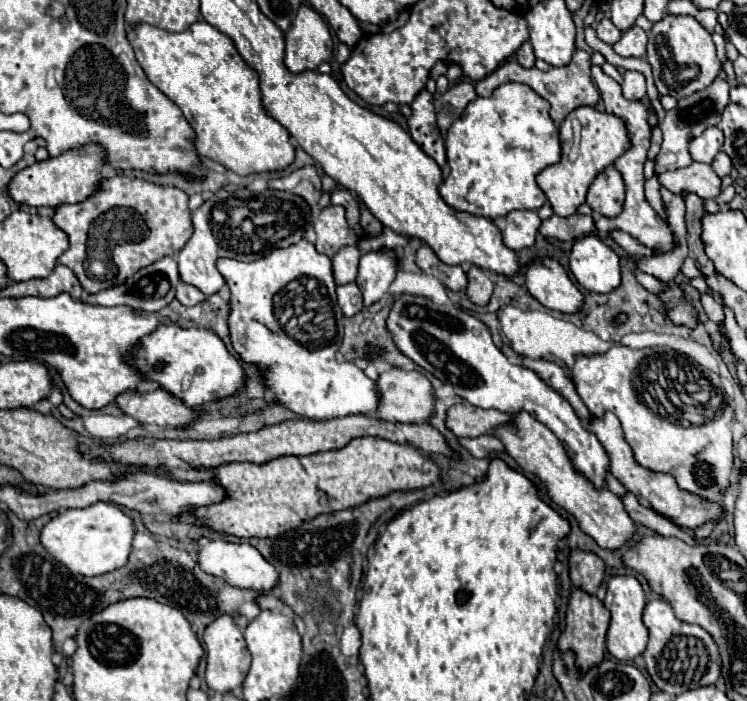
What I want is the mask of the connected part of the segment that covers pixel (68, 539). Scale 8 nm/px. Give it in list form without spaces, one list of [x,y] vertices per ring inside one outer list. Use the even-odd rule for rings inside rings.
[[[109,502],[91,504],[89,508],[69,508],[51,518],[41,530],[43,548],[65,568],[83,576],[99,576],[121,568],[131,552],[135,534],[133,520]]]

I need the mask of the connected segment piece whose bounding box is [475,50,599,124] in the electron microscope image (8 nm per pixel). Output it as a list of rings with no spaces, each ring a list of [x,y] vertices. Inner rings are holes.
[[[575,50],[573,54],[573,60],[567,64],[567,66],[561,66],[561,68],[549,68],[547,72],[541,72],[537,68],[523,68],[519,66],[515,60],[507,60],[505,64],[501,64],[501,68],[497,68],[493,74],[481,78],[479,82],[475,82],[475,92],[477,96],[491,96],[491,92],[505,84],[505,82],[521,82],[521,84],[527,84],[531,86],[541,98],[545,98],[549,104],[551,104],[551,118],[561,124],[565,120],[565,116],[579,108],[579,106],[597,106],[599,102],[599,90],[595,88],[593,80],[591,80],[591,54],[587,54],[585,50]]]

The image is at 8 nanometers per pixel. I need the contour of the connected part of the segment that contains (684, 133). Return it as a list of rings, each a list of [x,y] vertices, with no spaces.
[[[717,78],[711,86],[707,86],[705,90],[689,96],[689,98],[683,98],[677,102],[677,106],[673,110],[667,112],[665,120],[659,124],[661,132],[663,132],[663,144],[661,144],[661,150],[659,154],[675,154],[675,162],[673,164],[659,164],[657,166],[657,172],[665,172],[665,170],[675,170],[675,168],[681,168],[681,166],[689,166],[693,160],[687,152],[687,144],[691,138],[699,136],[705,128],[709,126],[715,126],[721,118],[721,112],[723,108],[729,104],[729,84],[721,78]]]

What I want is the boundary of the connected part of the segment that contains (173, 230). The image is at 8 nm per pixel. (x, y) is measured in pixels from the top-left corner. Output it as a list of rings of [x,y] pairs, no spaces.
[[[117,174],[113,178],[103,178],[93,192],[83,202],[77,204],[63,204],[53,214],[53,224],[61,228],[69,238],[69,248],[59,256],[59,264],[73,270],[77,280],[81,282],[83,290],[93,294],[117,284],[123,284],[129,276],[133,276],[137,270],[161,260],[163,256],[173,256],[179,252],[185,242],[193,234],[191,226],[191,210],[187,206],[187,194],[169,188],[169,186],[157,186],[133,176]]]

